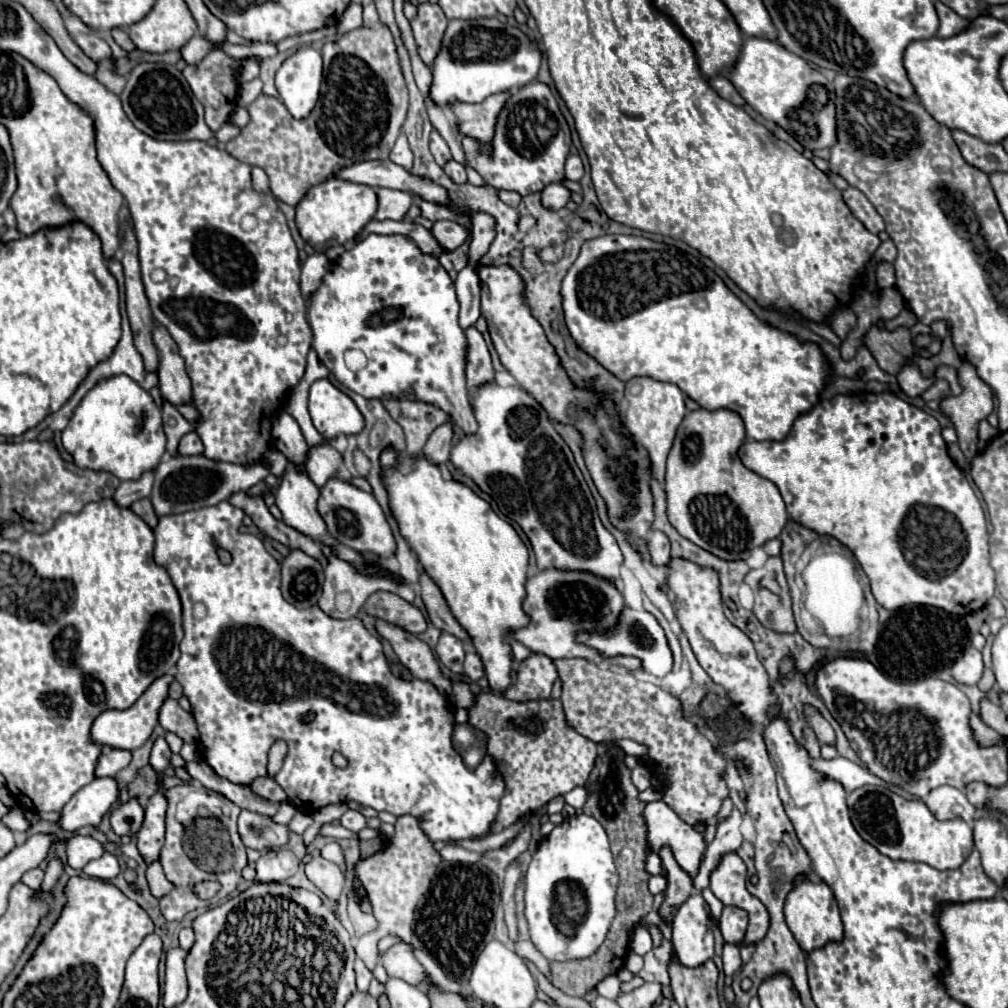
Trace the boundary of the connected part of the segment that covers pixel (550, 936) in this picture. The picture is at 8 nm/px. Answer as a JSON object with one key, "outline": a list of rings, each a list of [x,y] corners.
{"outline":[[[580,814],[556,826],[532,854],[526,870],[526,920],[536,948],[548,960],[578,960],[594,954],[604,942],[610,922],[614,918],[614,896],[618,888],[618,870],[610,856],[610,842],[606,830],[592,816]]]}

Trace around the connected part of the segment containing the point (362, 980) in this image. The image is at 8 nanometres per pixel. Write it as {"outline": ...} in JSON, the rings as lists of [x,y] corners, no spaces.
{"outline":[[[356,958],[356,964],[354,964],[354,972],[356,972],[356,984],[358,984],[358,990],[366,992],[368,990],[368,984],[372,980],[372,972],[366,968],[366,964]]]}

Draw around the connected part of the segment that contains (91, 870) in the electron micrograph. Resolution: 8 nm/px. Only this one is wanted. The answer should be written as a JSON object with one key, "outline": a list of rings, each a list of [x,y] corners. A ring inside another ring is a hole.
{"outline":[[[108,850],[100,856],[100,858],[96,858],[96,860],[92,860],[88,866],[86,866],[86,870],[84,870],[88,876],[92,876],[92,878],[100,878],[100,880],[110,880],[110,878],[114,878],[114,876],[118,876],[118,872],[120,872],[120,866],[118,866],[118,860],[116,860],[116,856],[114,854],[110,854]]]}

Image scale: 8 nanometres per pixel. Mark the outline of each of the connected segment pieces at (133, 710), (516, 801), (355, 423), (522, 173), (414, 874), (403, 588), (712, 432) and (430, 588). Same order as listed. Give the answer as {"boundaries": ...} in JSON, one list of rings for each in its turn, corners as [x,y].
{"boundaries":[[[[164,674],[160,678],[156,678],[150,688],[126,710],[118,712],[102,712],[102,716],[98,716],[98,720],[94,720],[92,724],[92,736],[94,742],[102,744],[102,746],[114,746],[114,748],[124,748],[124,750],[136,750],[140,748],[154,732],[154,726],[158,724],[158,712],[164,704],[164,700],[168,698],[168,688],[174,682],[174,676]]],[[[478,694],[476,706],[468,708],[470,724],[488,736],[488,754],[492,754],[506,780],[506,796],[502,798],[498,820],[492,832],[508,828],[524,814],[536,812],[552,798],[584,786],[595,759],[598,745],[592,744],[572,728],[568,728],[560,700],[512,702],[496,694]]],[[[328,378],[316,380],[310,386],[308,410],[316,430],[328,440],[338,434],[358,434],[364,428],[364,416],[358,406]]],[[[530,82],[522,88],[516,88],[510,94],[508,104],[502,108],[496,124],[496,136],[494,136],[494,156],[488,158],[488,154],[480,152],[478,144],[474,140],[462,140],[462,148],[466,152],[468,164],[494,188],[498,190],[514,190],[520,196],[526,196],[530,192],[540,192],[552,182],[560,182],[564,178],[564,162],[570,152],[570,128],[556,104],[556,98],[552,96],[550,88],[542,82]]],[[[412,816],[398,818],[394,828],[396,832],[388,840],[386,848],[382,852],[376,852],[368,860],[360,860],[356,864],[356,874],[366,890],[368,900],[372,902],[374,916],[380,924],[378,932],[396,934],[404,940],[410,940],[410,934],[414,928],[416,904],[430,888],[430,880],[436,872],[436,866],[440,864],[440,856],[432,848],[432,842],[428,840],[428,836],[418,828],[416,818]]],[[[322,548],[324,554],[328,556],[330,564],[326,566],[326,582],[322,585],[322,598],[318,602],[318,606],[322,608],[322,612],[326,612],[330,618],[338,618],[338,620],[348,620],[348,618],[354,618],[356,612],[362,608],[364,604],[364,598],[368,598],[370,594],[378,592],[378,590],[388,590],[388,592],[394,592],[398,596],[402,596],[406,602],[414,602],[414,590],[406,584],[406,582],[396,582],[392,580],[392,576],[380,576],[380,578],[368,578],[368,576],[362,576],[358,572],[354,572],[354,568],[350,568],[350,564],[338,560],[330,548]]],[[[696,410],[688,412],[684,422],[676,432],[674,446],[668,456],[666,468],[666,514],[674,530],[694,542],[696,546],[708,550],[722,560],[746,560],[750,546],[764,546],[768,540],[780,536],[788,522],[784,500],[774,482],[762,478],[760,474],[748,470],[736,456],[736,450],[746,440],[742,418],[730,410]]],[[[420,574],[420,586],[422,586],[422,600],[424,600],[424,606],[428,610],[428,618],[430,622],[440,628],[442,632],[448,632],[448,634],[454,634],[456,638],[460,638],[466,646],[472,646],[472,638],[470,634],[462,628],[462,624],[454,618],[454,614],[450,612],[444,596],[442,596],[442,590],[430,580],[428,574]]]]}

